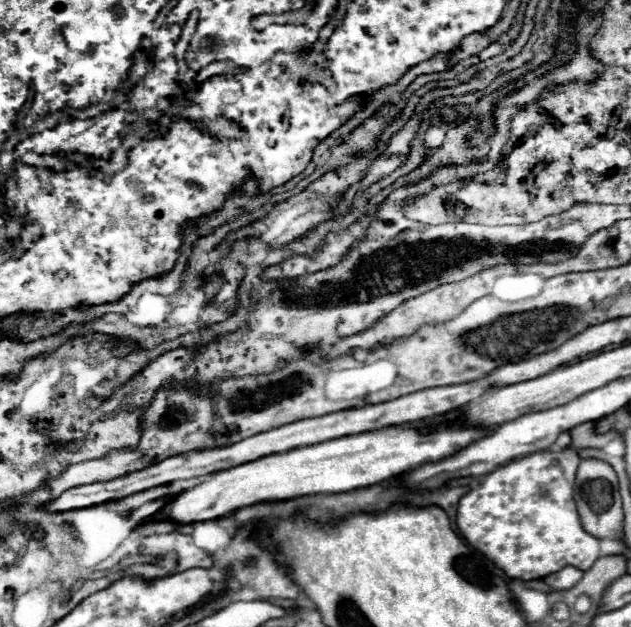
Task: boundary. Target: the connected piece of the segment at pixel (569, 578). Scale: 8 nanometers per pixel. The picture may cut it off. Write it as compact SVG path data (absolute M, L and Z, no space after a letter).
M565 566L563 570L545 576L545 584L551 586L553 590L569 590L573 584L577 584L577 578L581 578L581 570L575 566Z

